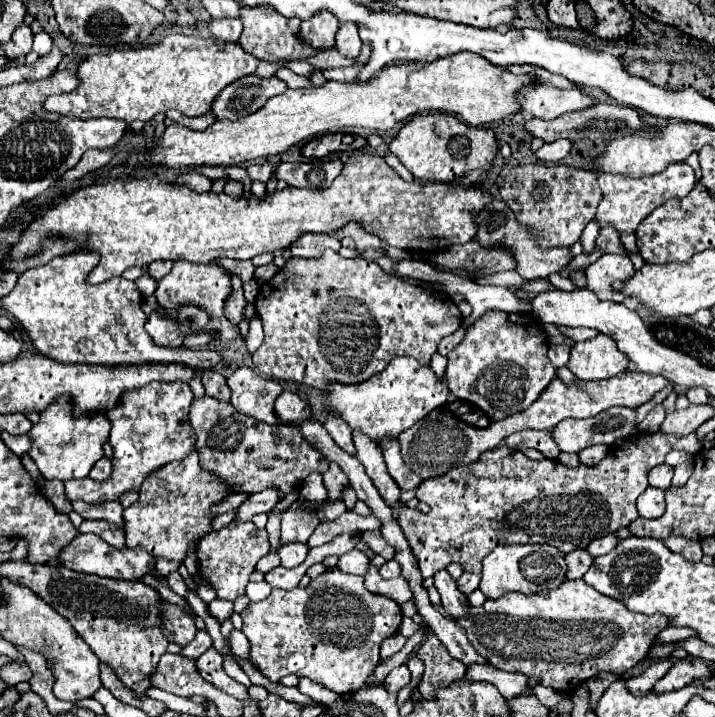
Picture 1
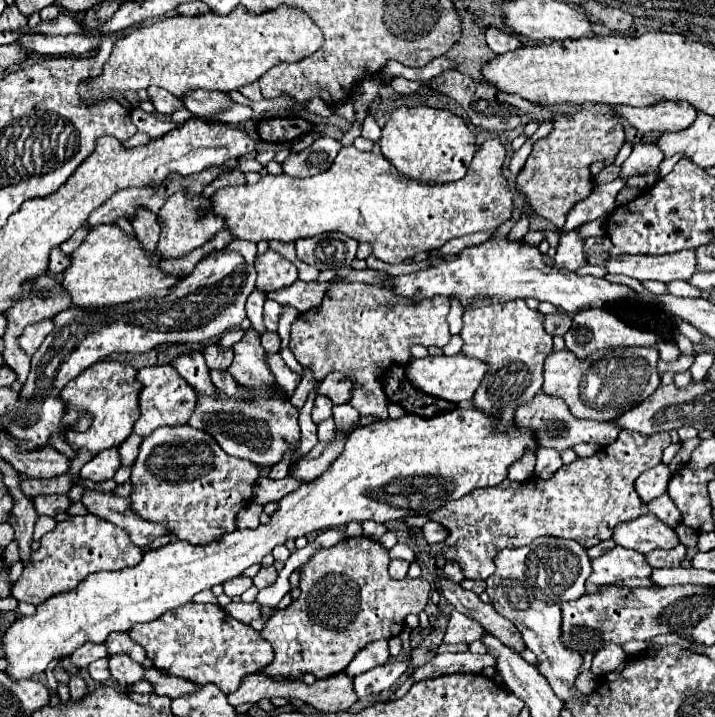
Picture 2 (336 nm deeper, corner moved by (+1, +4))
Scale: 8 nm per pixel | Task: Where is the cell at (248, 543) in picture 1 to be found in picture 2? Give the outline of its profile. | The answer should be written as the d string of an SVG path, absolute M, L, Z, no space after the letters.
M249 504L249 506L245 506L239 514L237 514L237 518L235 518L235 524L237 524L237 528L257 528L259 526L259 514L263 512L263 506L259 506L259 504Z

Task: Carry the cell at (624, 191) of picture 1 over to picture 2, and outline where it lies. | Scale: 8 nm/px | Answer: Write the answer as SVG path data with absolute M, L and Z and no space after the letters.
M635 144L631 156L621 164L619 180L657 172L661 162L663 162L663 154L659 152L659 148L655 148L655 144Z

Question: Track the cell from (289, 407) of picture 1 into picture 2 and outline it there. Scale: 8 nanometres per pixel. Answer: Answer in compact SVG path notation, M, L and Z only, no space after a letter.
M331 372L317 384L317 396L327 396L333 404L349 402L351 398L351 380L339 376L339 372Z

